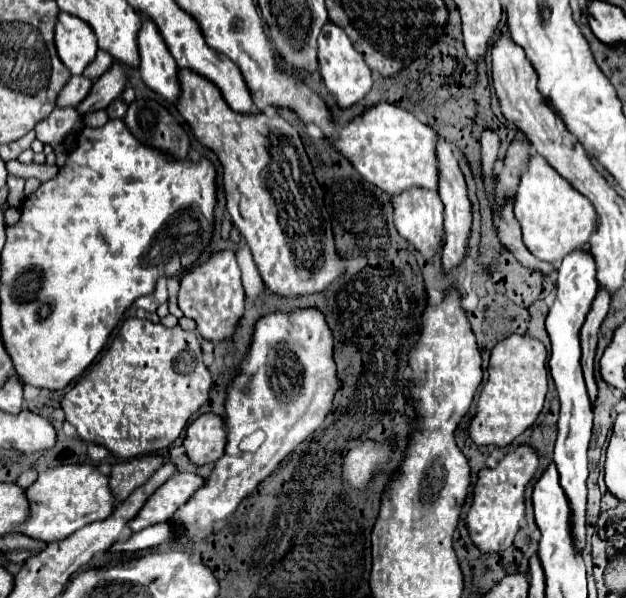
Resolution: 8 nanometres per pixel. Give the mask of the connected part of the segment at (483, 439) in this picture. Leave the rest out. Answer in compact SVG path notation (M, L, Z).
M512 334L492 348L488 364L488 382L484 384L476 414L470 420L468 434L478 446L508 446L516 436L534 424L538 418L548 386L546 348L542 342Z

